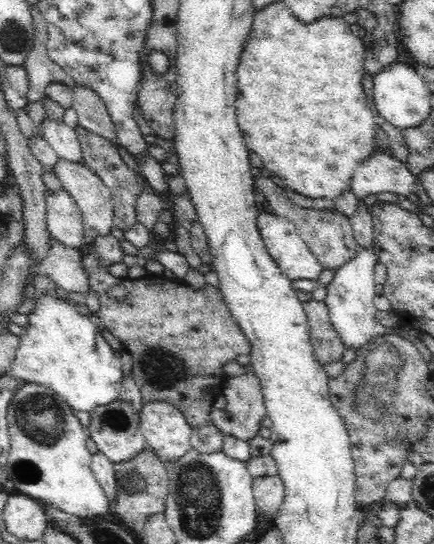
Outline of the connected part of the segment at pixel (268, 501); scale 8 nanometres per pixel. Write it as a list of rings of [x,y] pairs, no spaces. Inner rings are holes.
[[[278,474],[255,478],[252,481],[252,492],[259,512],[275,518],[284,495],[284,483]]]

